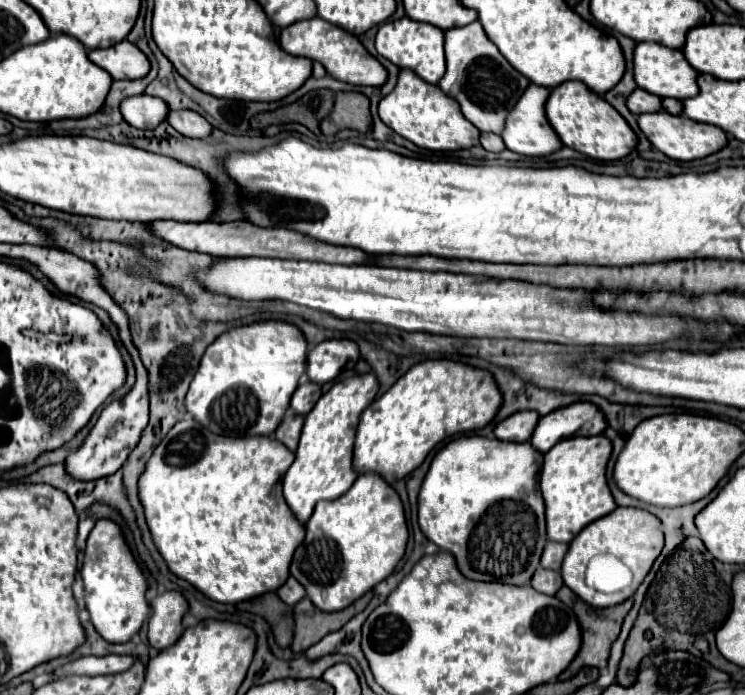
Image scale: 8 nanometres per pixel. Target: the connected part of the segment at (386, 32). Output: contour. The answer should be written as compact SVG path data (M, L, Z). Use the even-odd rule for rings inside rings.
M402 17L398 21L390 21L380 25L376 39L374 39L376 51L378 55L382 55L384 59L392 61L396 67L408 67L412 69L418 77L422 77L428 83L438 83L446 71L446 63L444 63L444 31L428 25L428 23L420 23L420 21L412 21L408 17Z

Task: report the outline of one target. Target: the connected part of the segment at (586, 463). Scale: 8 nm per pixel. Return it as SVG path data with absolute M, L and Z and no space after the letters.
M604 435L570 437L544 453L540 471L540 491L546 507L546 537L556 543L570 543L588 523L612 513L616 503L606 485L606 463L612 445Z

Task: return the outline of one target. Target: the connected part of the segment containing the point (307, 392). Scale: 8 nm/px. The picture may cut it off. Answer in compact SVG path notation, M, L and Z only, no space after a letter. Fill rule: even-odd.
M304 381L304 383L296 389L296 393L292 395L290 407L292 407L298 415L306 415L306 413L314 407L314 403L320 399L320 395L322 395L322 387L320 387L320 385L310 383L310 381Z

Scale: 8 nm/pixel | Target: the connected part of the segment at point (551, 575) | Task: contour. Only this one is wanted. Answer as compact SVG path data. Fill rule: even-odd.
M538 567L538 571L534 573L530 585L532 585L536 591L544 593L544 595L556 595L556 591L558 591L564 583L562 583L560 573L556 573L556 571L546 571L546 569Z

